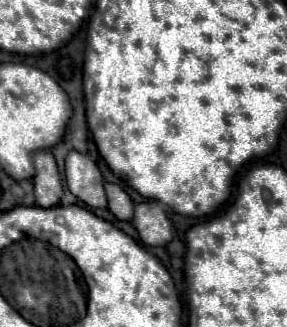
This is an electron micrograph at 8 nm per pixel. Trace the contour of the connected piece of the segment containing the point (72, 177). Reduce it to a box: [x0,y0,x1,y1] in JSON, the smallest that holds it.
[65,152,107,208]

